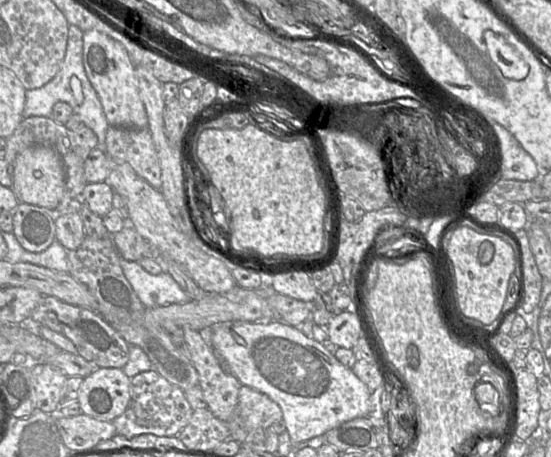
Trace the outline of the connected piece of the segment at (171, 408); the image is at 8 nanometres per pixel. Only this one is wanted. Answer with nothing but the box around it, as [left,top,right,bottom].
[112,370,193,438]

